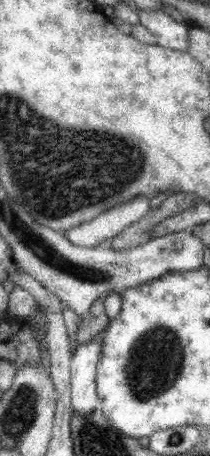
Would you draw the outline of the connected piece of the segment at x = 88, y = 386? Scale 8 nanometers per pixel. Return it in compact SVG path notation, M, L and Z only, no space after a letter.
M91 339L79 345L70 361L71 405L72 410L79 415L88 415L100 407L96 387L100 343Z

